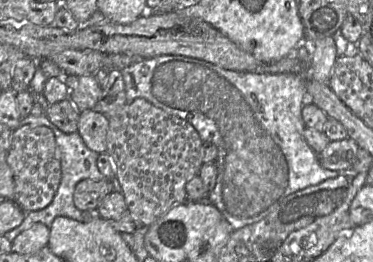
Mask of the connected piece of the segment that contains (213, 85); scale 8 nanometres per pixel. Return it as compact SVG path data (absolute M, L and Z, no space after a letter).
M181 55L155 56L135 62L121 71L126 103L144 98L167 113L188 121L203 142L211 142L217 147L217 179L207 201L218 209L234 231L260 221L288 195L340 174L339 171L323 168L319 155L304 138L306 126L302 119L302 106L307 101L304 73L265 74L227 70Z

